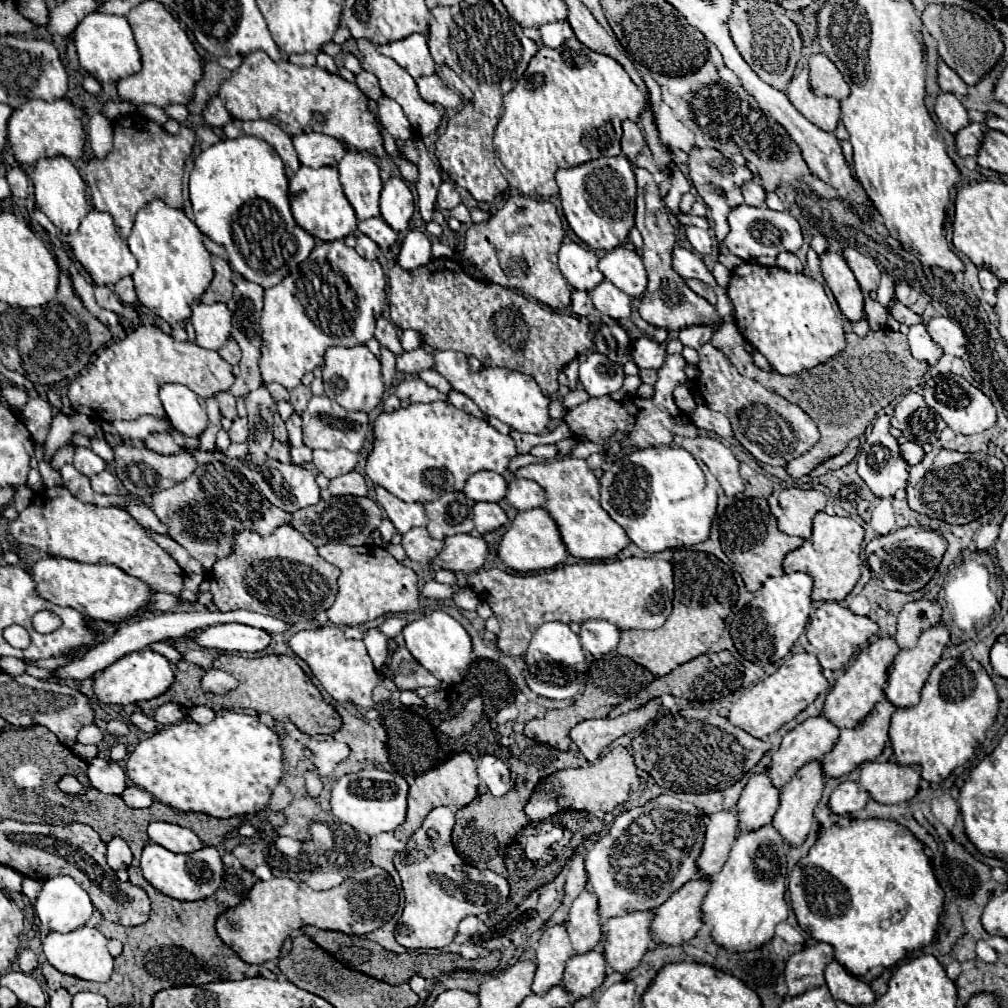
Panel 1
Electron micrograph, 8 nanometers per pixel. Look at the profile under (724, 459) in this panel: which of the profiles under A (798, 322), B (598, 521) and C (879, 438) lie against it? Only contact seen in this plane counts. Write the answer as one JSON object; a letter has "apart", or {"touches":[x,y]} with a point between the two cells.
{"A":"apart","B":"apart","C":"apart"}

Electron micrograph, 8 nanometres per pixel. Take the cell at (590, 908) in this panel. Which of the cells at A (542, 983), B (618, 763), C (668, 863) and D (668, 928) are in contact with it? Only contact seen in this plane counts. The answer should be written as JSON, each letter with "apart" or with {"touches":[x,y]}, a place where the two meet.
{"A":{"touches":[569,939]},"B":"apart","C":{"touches":[597,901]},"D":"apart"}

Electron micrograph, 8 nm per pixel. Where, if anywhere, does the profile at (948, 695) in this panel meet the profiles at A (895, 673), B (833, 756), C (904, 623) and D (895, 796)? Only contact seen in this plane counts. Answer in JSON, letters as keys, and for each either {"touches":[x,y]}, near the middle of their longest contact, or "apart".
{"A":{"touches":[921,688]},"B":{"touches":[889,726]},"C":"apart","D":{"touches":[909,765]}}

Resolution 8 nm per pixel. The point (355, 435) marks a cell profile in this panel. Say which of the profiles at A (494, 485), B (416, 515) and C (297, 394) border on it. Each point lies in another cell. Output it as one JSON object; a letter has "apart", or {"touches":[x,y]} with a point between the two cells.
{"A":"apart","B":"apart","C":{"touches":[307,404]}}

